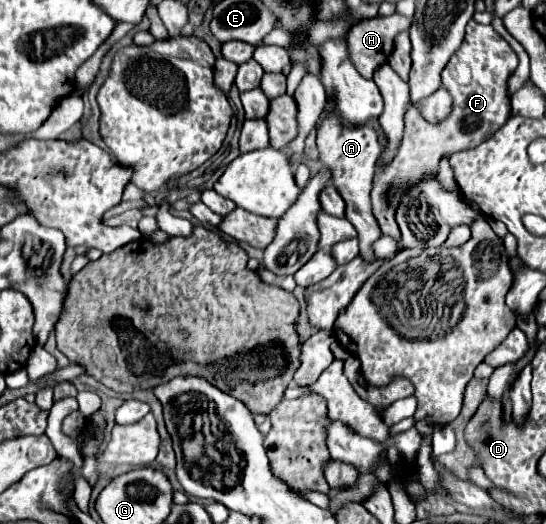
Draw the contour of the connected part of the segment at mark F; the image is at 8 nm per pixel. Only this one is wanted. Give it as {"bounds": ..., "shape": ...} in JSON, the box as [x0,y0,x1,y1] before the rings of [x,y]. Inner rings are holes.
{"bounds":[372,20,518,240],"shape":[[[474,20],[466,26],[466,38],[458,52],[450,58],[446,68],[442,70],[442,86],[452,96],[452,110],[440,122],[426,122],[416,108],[410,106],[404,114],[404,136],[398,146],[398,152],[390,162],[380,166],[374,174],[372,184],[372,212],[378,220],[382,234],[400,240],[400,228],[396,224],[396,210],[400,206],[402,196],[416,186],[422,178],[434,176],[438,172],[440,160],[444,156],[452,156],[454,152],[462,152],[468,148],[476,148],[492,136],[500,126],[506,124],[510,116],[510,90],[508,80],[518,68],[518,56],[510,48],[510,44],[492,28],[482,26]]]}

